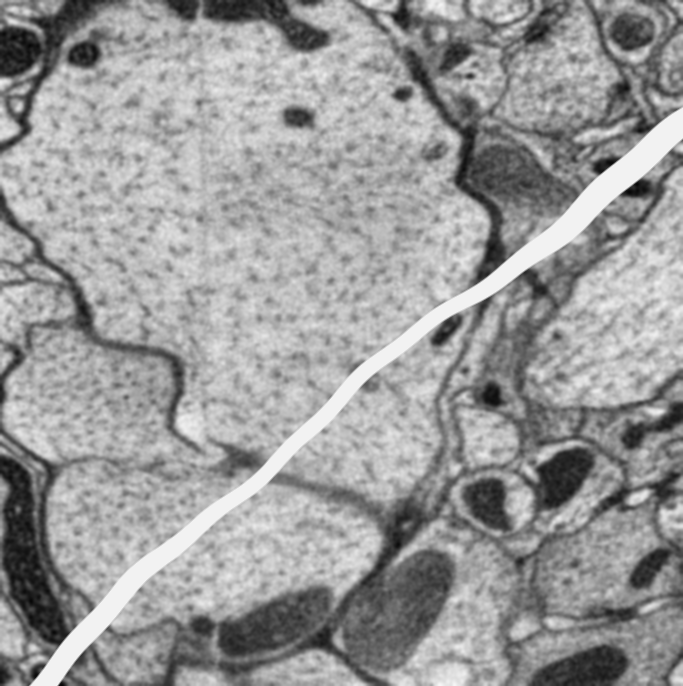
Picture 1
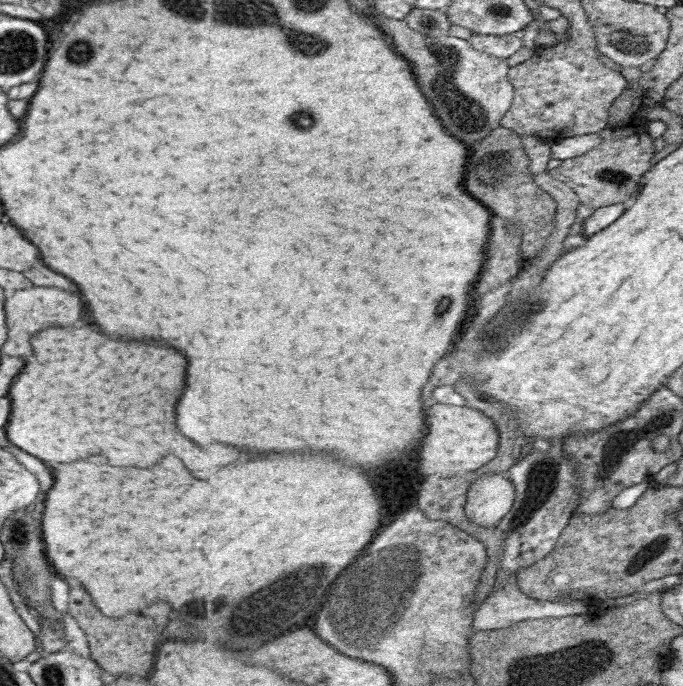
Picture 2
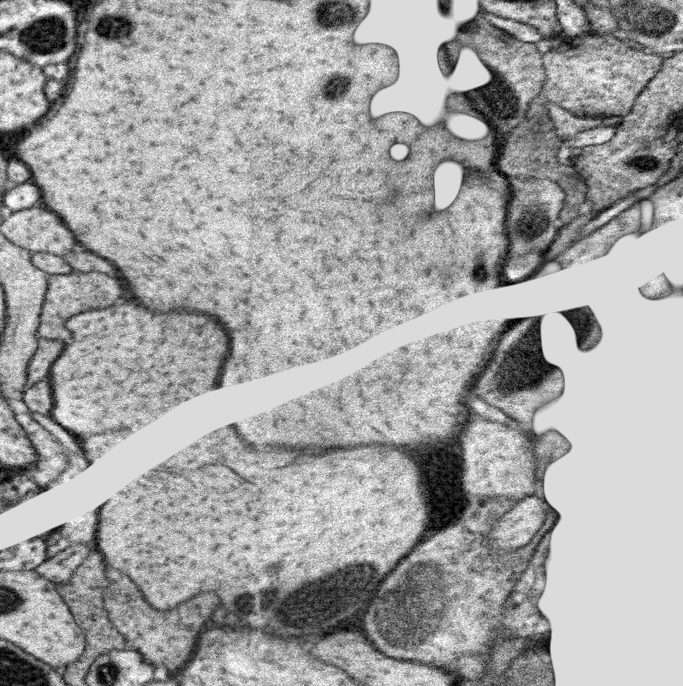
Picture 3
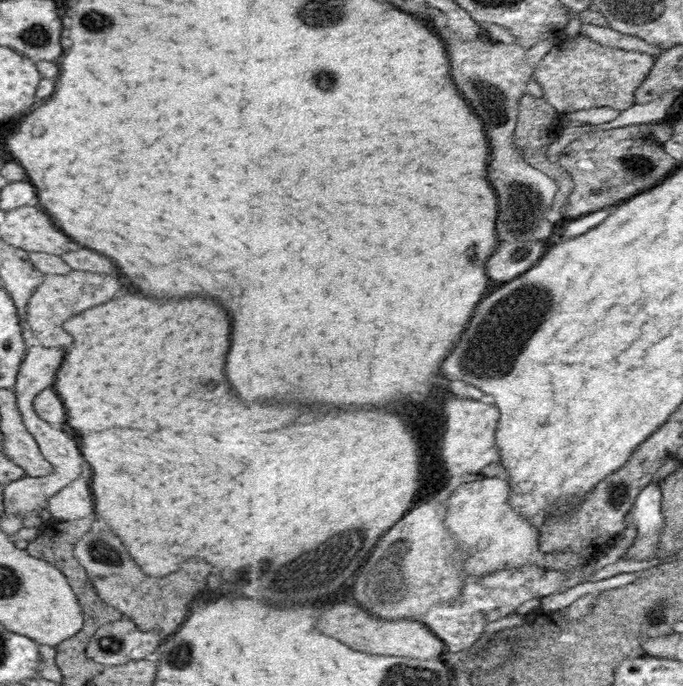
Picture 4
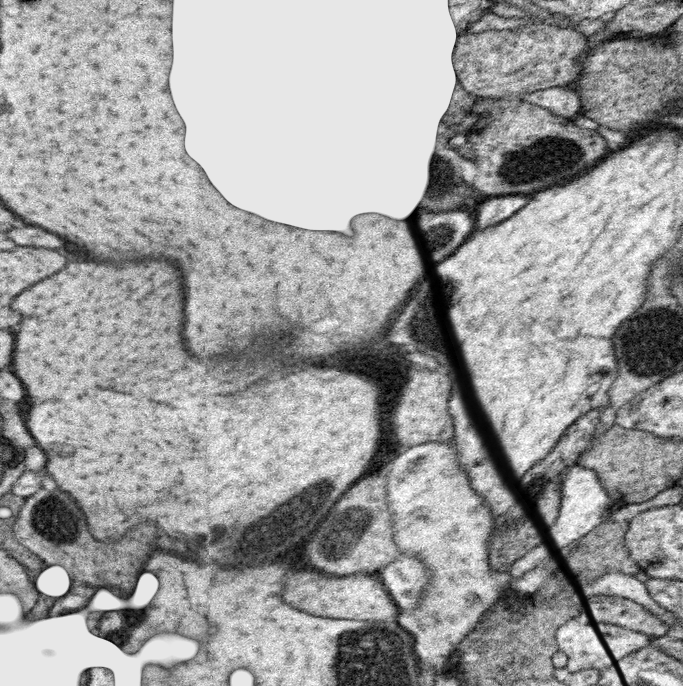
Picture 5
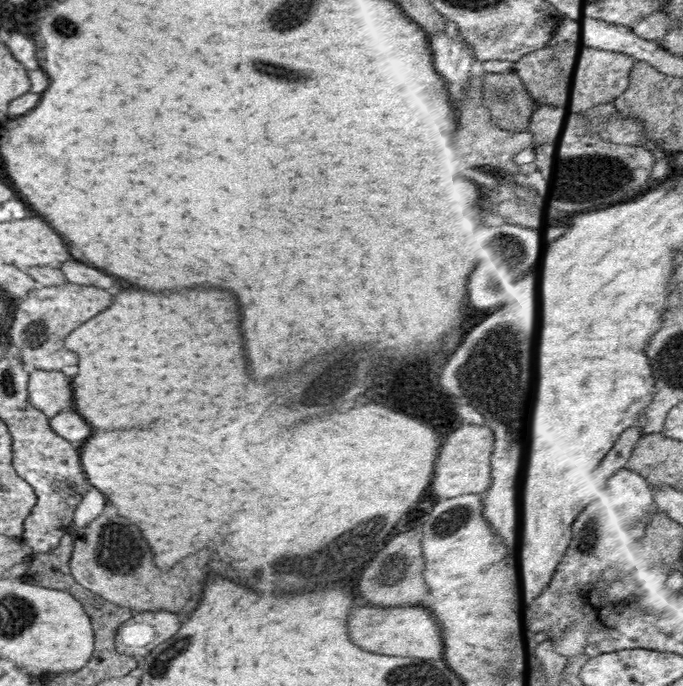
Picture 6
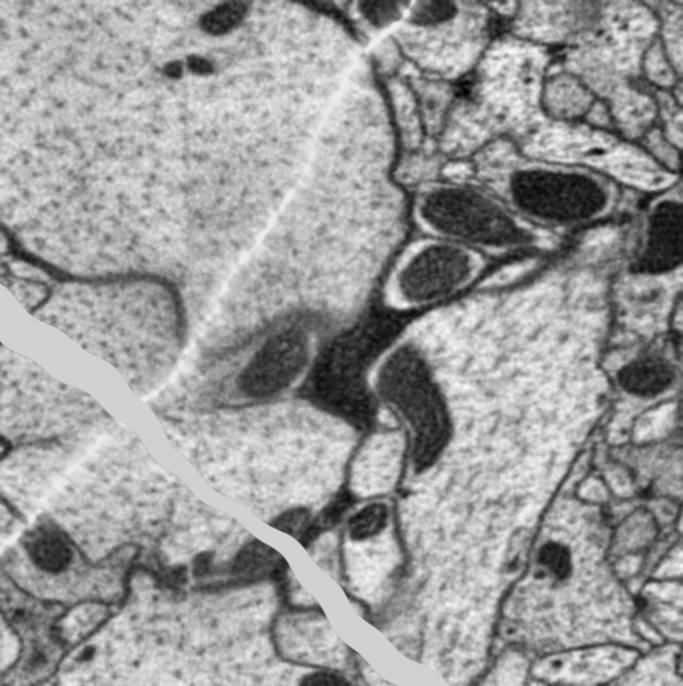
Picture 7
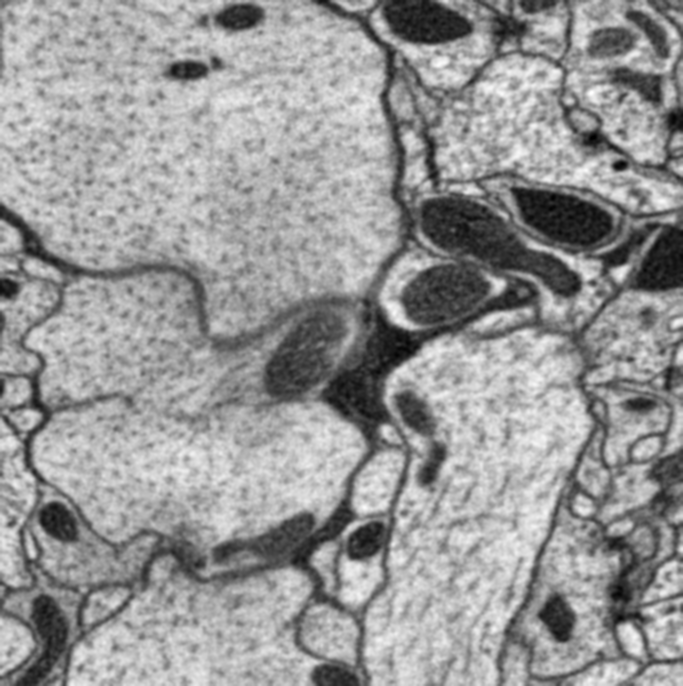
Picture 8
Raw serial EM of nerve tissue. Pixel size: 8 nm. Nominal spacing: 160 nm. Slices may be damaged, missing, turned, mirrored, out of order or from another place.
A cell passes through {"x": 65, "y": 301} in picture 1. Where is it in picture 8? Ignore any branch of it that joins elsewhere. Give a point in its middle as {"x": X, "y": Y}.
{"x": 0, "y": 313}

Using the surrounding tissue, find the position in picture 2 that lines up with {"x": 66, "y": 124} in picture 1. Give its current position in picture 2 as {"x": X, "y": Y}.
{"x": 71, "y": 130}

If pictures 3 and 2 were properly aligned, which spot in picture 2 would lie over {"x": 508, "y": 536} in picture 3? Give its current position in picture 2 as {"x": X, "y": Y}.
{"x": 456, "y": 524}

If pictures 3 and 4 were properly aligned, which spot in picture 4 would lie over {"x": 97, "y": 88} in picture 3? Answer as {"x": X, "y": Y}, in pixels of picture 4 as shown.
{"x": 94, "y": 88}

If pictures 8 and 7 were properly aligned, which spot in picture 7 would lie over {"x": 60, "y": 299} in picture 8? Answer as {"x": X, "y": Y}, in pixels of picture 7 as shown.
{"x": 44, "y": 296}

